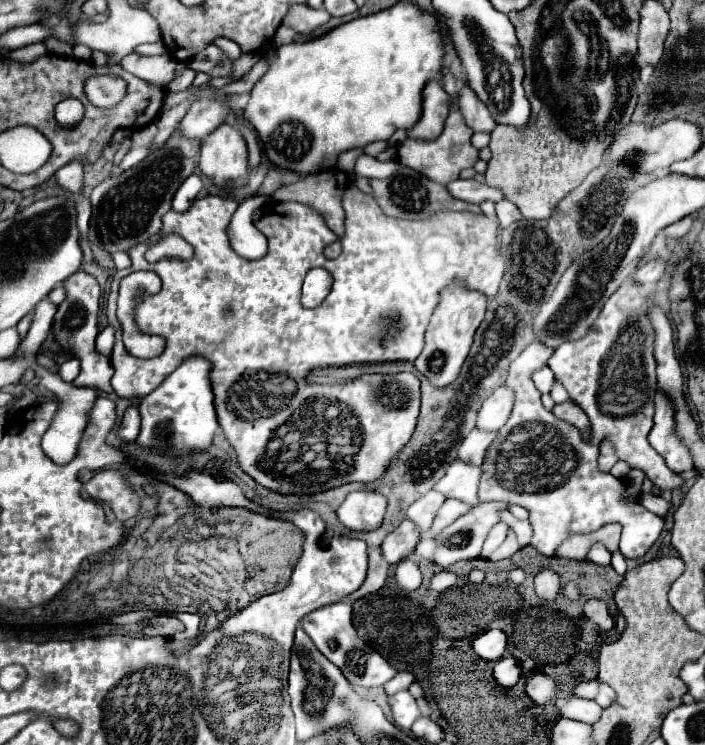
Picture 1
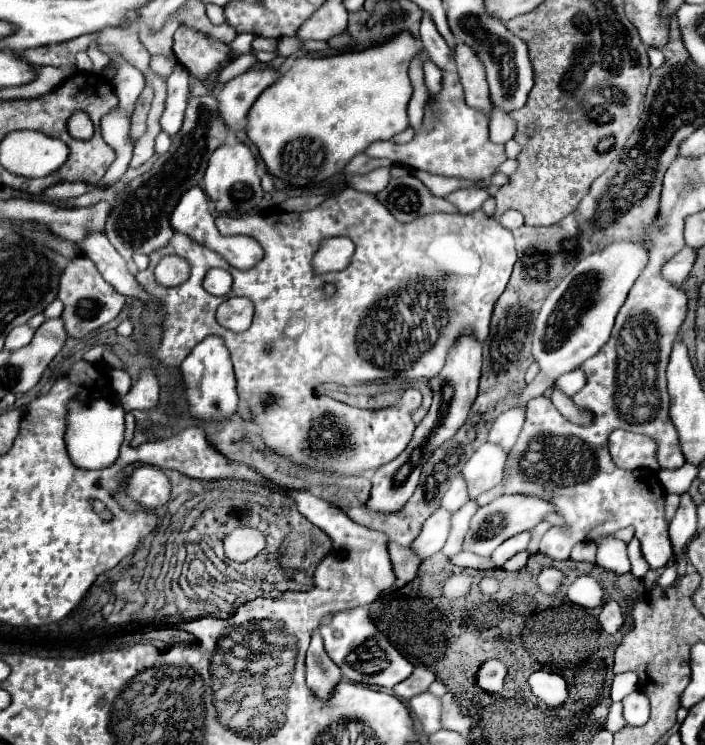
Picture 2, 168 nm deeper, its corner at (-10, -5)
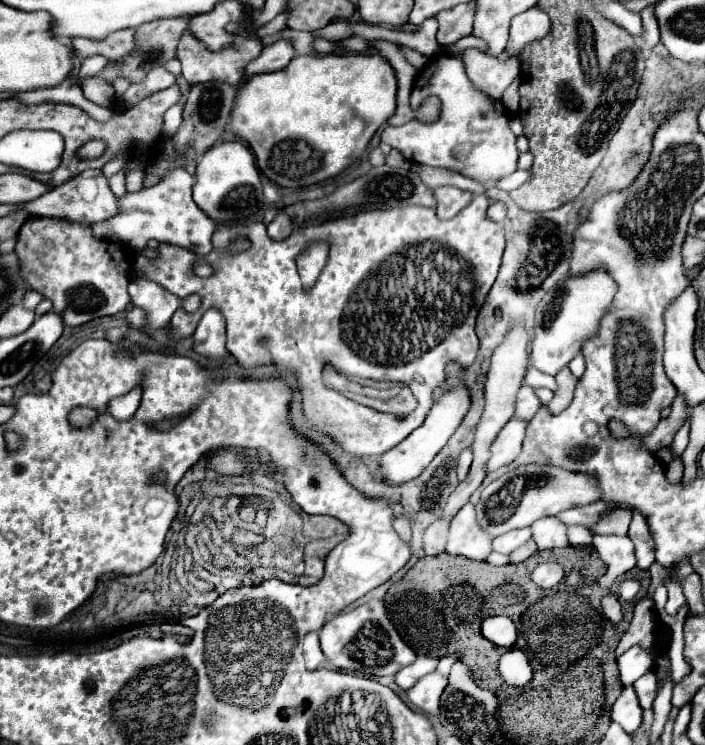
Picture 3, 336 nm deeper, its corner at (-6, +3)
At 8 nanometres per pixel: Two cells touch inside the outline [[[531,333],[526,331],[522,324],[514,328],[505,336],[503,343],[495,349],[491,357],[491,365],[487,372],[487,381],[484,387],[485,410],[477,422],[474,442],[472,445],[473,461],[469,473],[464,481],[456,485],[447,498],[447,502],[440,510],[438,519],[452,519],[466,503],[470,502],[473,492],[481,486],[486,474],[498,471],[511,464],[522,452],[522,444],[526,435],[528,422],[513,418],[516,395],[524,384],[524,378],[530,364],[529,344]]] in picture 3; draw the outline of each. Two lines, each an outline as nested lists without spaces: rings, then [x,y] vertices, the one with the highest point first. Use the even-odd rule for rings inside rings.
[[[522,324],[514,325],[514,328],[505,336],[503,343],[495,349],[491,357],[491,365],[487,372],[487,381],[484,387],[485,410],[477,422],[474,442],[472,445],[473,461],[469,473],[464,481],[456,485],[447,498],[447,502],[440,510],[438,519],[452,519],[457,515],[466,503],[470,502],[473,492],[481,486],[485,479],[484,462],[490,457],[490,446],[497,437],[499,430],[505,426],[514,415],[516,395],[520,387],[524,384],[524,378],[528,365],[530,364],[529,344],[531,342],[531,333],[526,331]]]
[[[512,417],[499,430],[497,437],[491,443],[490,457],[484,462],[485,474],[493,473],[511,464],[521,454],[527,425],[528,422]]]

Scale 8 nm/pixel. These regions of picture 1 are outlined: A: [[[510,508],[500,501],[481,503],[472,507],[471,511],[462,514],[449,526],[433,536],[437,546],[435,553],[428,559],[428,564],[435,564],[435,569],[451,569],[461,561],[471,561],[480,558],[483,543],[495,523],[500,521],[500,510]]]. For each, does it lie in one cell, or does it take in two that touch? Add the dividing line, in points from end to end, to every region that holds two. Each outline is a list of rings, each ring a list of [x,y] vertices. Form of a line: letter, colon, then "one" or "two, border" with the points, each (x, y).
A: one

